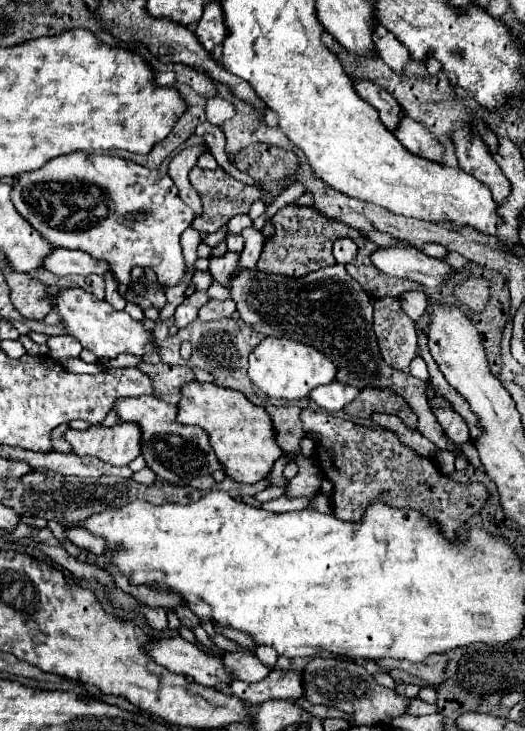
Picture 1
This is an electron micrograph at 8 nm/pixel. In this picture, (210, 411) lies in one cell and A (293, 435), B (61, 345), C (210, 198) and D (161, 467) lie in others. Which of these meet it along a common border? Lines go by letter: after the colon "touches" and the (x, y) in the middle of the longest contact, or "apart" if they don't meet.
A: touches (274, 431)
B: apart
C: apart
D: touches (206, 434)

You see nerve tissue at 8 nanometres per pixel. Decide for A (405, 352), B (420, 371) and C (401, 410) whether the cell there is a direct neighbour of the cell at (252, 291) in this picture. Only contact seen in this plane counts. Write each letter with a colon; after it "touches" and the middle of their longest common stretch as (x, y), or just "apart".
A: touches (378, 344)
B: touches (418, 377)
C: touches (400, 396)

